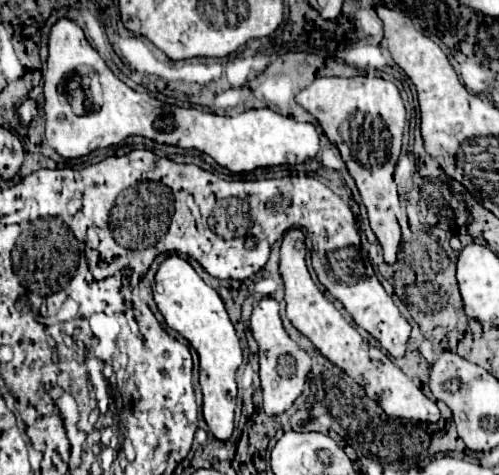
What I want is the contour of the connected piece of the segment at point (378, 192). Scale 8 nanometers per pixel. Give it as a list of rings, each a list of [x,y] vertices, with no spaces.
[[[371,75],[349,79],[319,77],[295,99],[319,121],[327,139],[339,149],[351,177],[357,183],[371,229],[383,247],[383,257],[393,265],[397,261],[401,243],[401,229],[395,217],[395,205],[399,203],[399,197],[397,185],[393,181],[393,167],[401,151],[405,127],[405,107],[399,89],[391,81]]]

